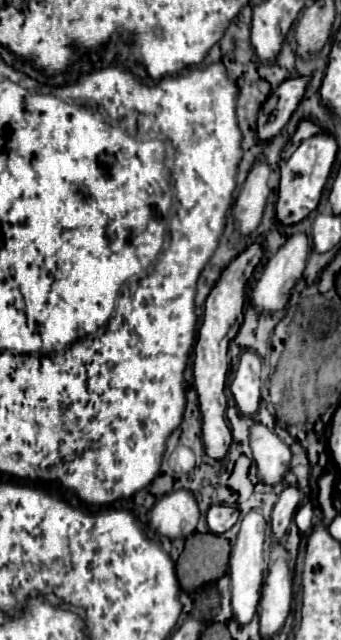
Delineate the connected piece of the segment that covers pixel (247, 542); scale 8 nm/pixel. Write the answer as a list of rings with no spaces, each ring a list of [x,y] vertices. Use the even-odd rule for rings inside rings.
[[[251,510],[241,520],[241,530],[237,534],[237,540],[231,548],[231,562],[229,562],[229,576],[231,576],[231,604],[235,618],[241,624],[247,624],[257,614],[257,604],[261,598],[261,584],[263,584],[263,572],[265,572],[265,528],[267,520],[263,518],[261,510]]]

